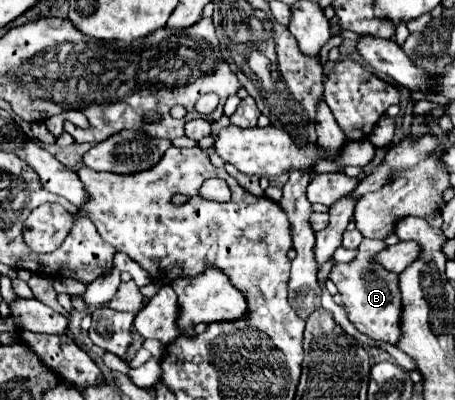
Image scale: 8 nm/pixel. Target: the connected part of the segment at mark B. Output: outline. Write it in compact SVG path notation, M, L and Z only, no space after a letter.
M362 240L358 246L358 256L350 264L338 264L330 272L330 280L336 284L338 292L342 294L344 304L348 306L348 318L350 322L366 336L374 340L386 340L390 344L396 344L400 338L398 330L398 278L396 274L390 274L382 270L380 266L374 266L372 258L378 250L386 248L382 240Z

